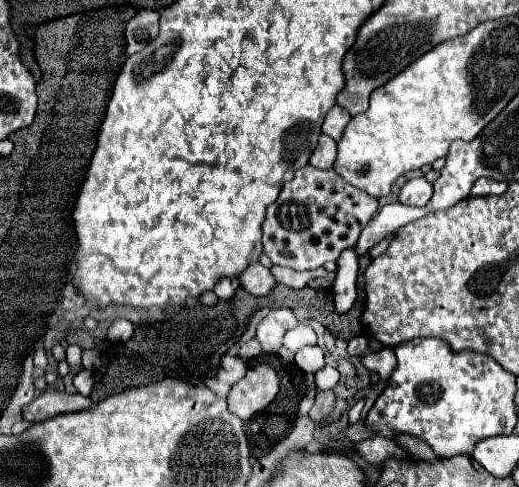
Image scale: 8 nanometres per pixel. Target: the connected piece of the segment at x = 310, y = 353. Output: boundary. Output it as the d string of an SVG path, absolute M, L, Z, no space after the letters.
M306 345L296 353L296 365L302 371L308 373L316 373L320 371L326 363L324 363L324 351L318 345Z

